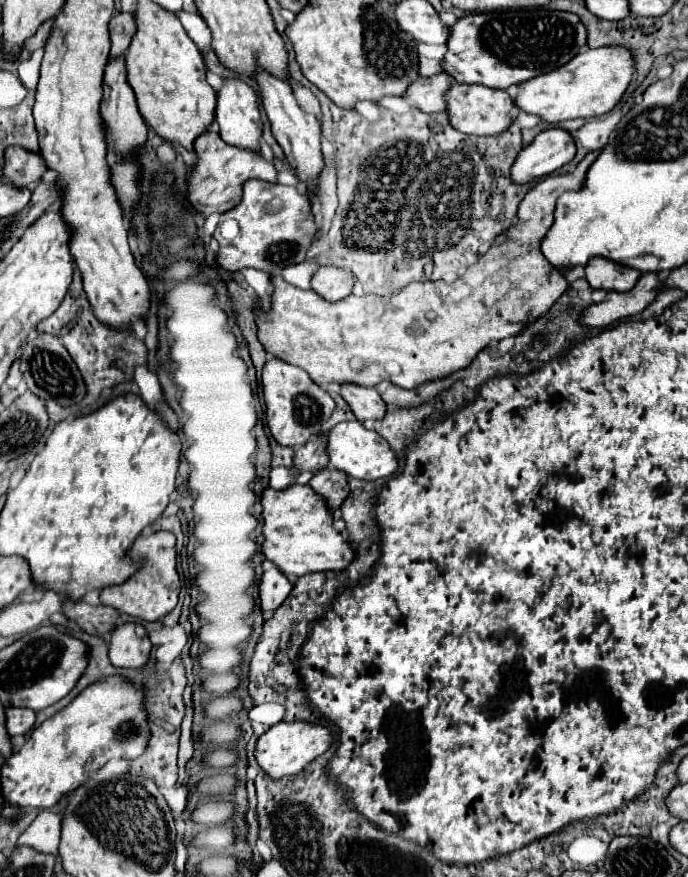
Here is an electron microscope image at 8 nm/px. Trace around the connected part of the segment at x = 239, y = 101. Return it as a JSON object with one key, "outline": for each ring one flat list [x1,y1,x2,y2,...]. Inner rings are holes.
{"outline":[[225,78,223,80,223,86,217,92,215,116,217,116,215,120,219,124,219,134,227,144,233,144,239,148,249,148,249,150,259,150,259,138,263,132,263,122,259,116,257,94,247,82,243,82,241,78]]}

